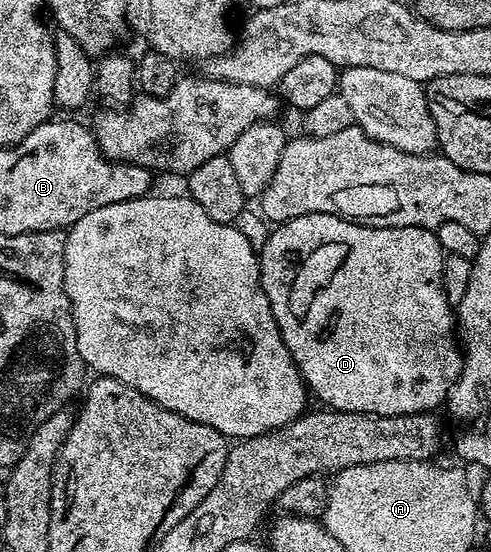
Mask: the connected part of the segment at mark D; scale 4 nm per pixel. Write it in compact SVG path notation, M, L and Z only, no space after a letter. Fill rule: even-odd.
M302 214L302 218L288 220L275 225L269 231L268 241L259 249L260 281L270 298L270 310L278 320L278 330L282 334L285 346L294 358L300 377L311 395L321 400L321 405L340 412L369 412L375 416L401 416L432 412L448 399L448 392L460 376L464 365L461 345L457 337L448 329L448 319L454 316L453 305L449 304L440 285L440 271L444 256L435 231L430 228L394 228L391 226L369 226L364 222L341 220L330 214Z

